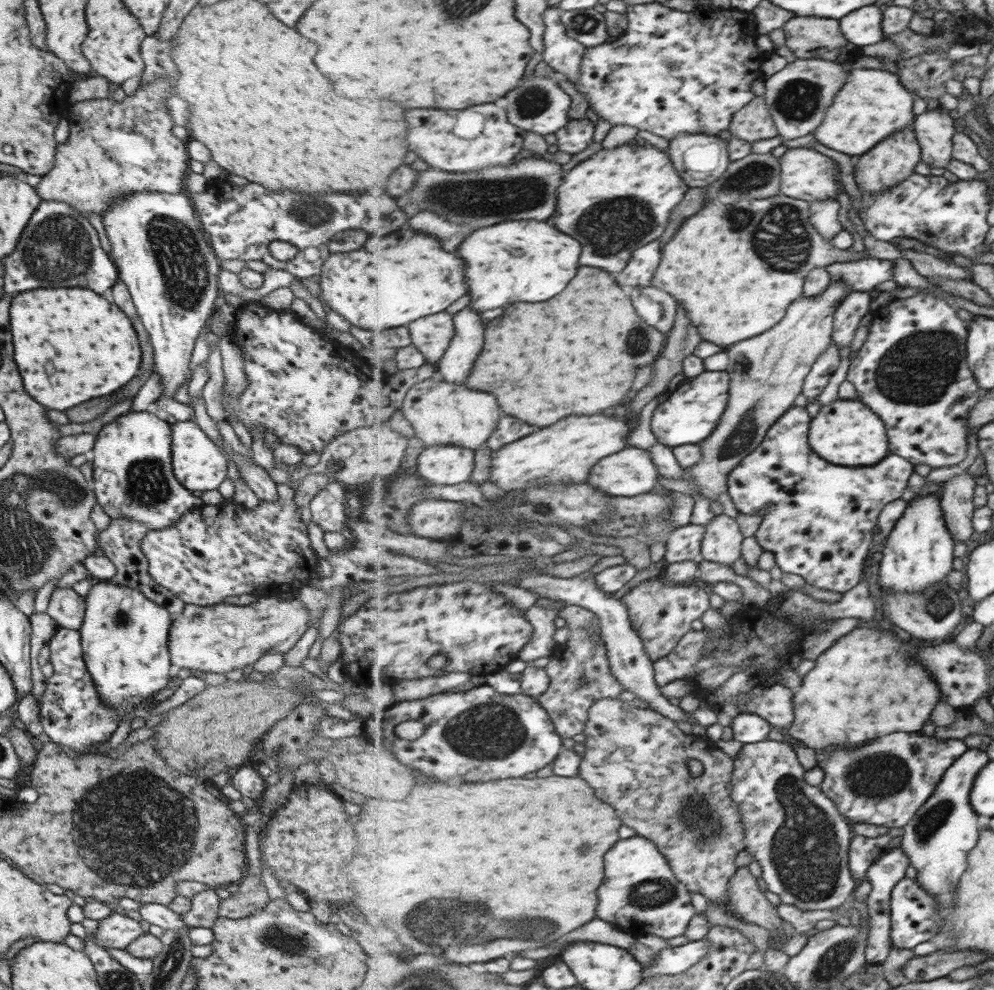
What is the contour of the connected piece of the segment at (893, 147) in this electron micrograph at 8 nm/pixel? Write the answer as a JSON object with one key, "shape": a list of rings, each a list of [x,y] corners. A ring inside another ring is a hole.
{"shape":[[[905,127],[903,131],[897,131],[897,136],[889,136],[889,140],[877,144],[873,152],[867,152],[855,166],[855,180],[858,188],[869,191],[871,194],[883,194],[889,188],[895,188],[897,184],[909,180],[909,176],[916,174],[917,167],[922,161],[922,148],[917,140],[913,127]]]}

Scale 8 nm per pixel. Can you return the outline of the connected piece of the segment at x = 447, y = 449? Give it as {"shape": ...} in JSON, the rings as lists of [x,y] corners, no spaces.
{"shape":[[[457,445],[425,448],[418,460],[421,474],[435,485],[467,482],[475,470],[475,452]]]}

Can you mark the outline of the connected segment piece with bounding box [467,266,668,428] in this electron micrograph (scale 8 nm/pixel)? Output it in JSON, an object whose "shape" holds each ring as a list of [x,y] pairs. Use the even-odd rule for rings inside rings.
{"shape":[[[583,266],[577,274],[577,280],[573,280],[573,284],[569,284],[569,288],[561,292],[557,300],[541,304],[511,304],[505,308],[501,318],[495,318],[487,326],[487,344],[471,370],[467,386],[493,392],[497,400],[501,400],[501,408],[507,414],[545,428],[565,416],[597,414],[625,400],[633,388],[637,370],[641,366],[652,365],[660,358],[666,345],[665,340],[668,338],[665,338],[664,332],[645,324],[631,304],[631,298],[609,272]],[[507,338],[513,340],[509,342],[509,348],[517,350],[497,350],[505,348],[503,344],[507,344]]]}

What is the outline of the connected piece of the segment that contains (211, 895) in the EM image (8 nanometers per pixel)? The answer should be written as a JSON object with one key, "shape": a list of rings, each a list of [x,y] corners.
{"shape":[[[214,888],[199,891],[190,898],[190,908],[180,915],[187,928],[210,928],[217,918],[219,898]]]}

